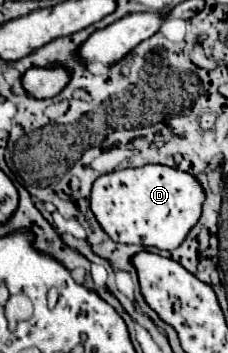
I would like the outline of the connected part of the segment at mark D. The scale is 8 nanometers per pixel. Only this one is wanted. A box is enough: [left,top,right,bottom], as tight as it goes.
[90,163,206,251]

